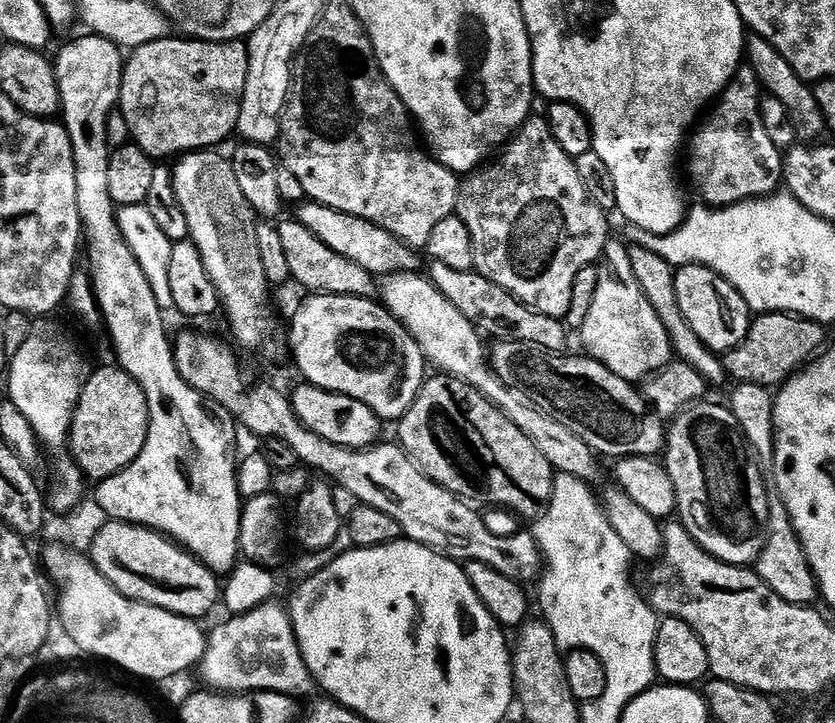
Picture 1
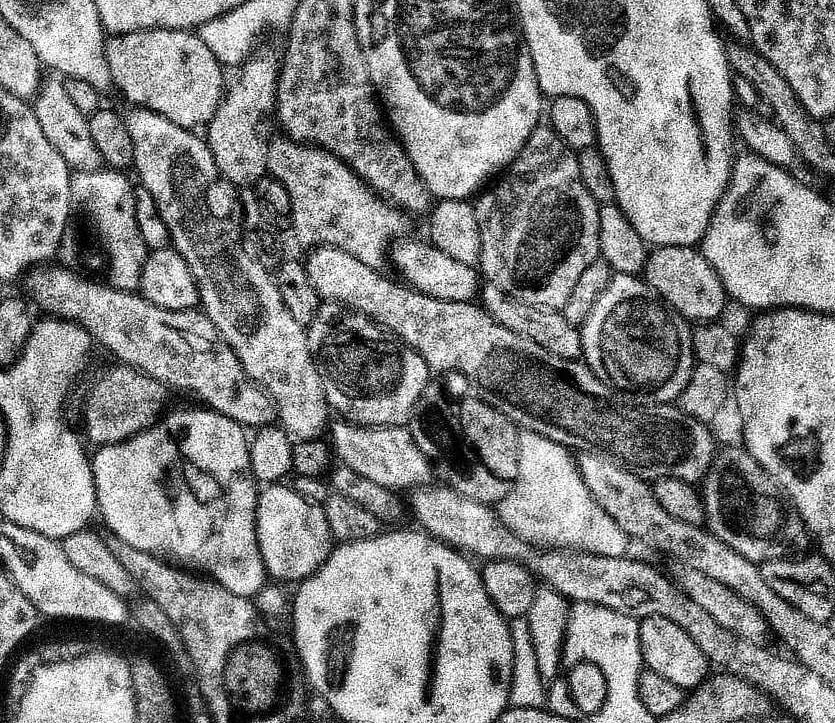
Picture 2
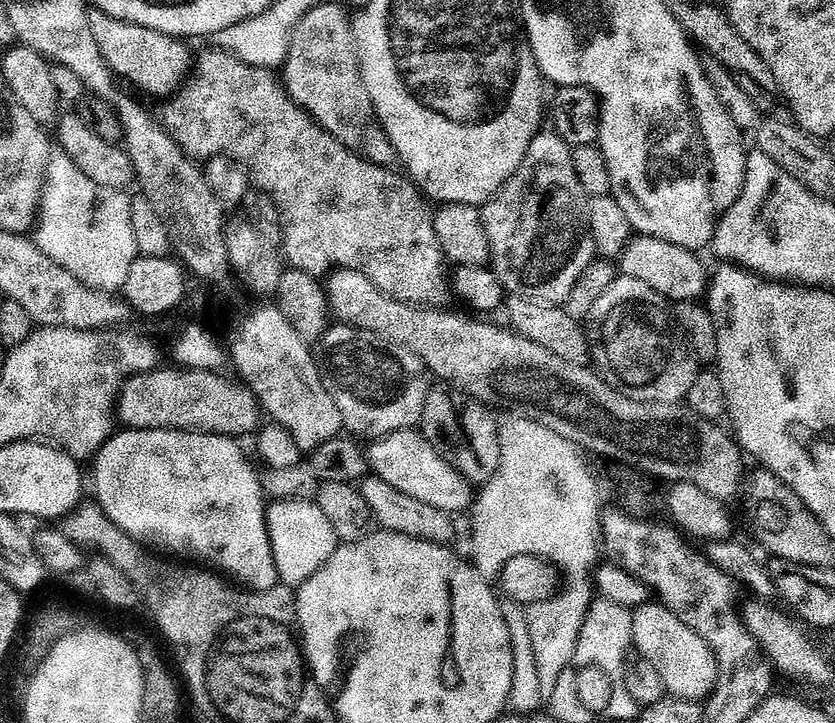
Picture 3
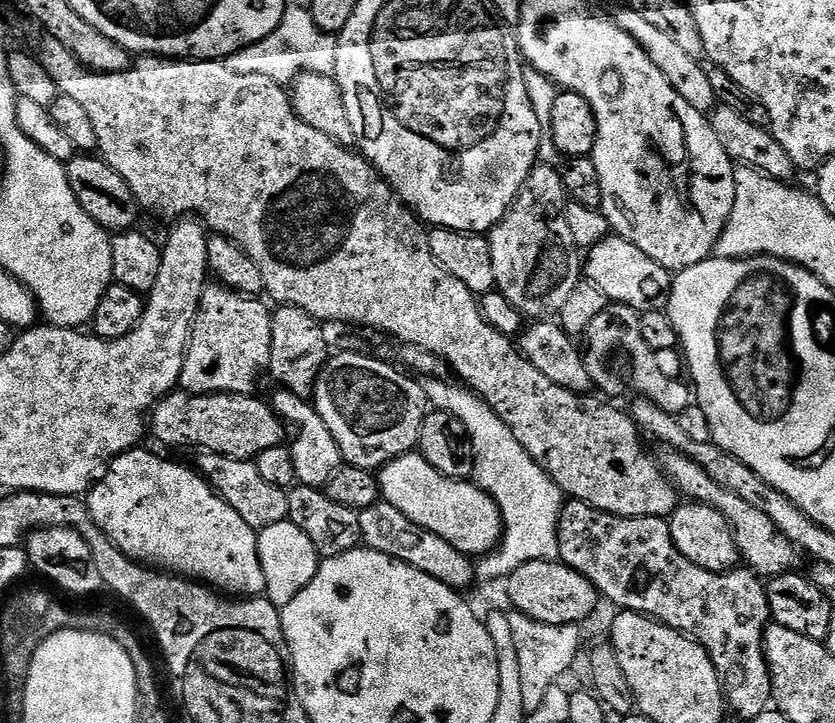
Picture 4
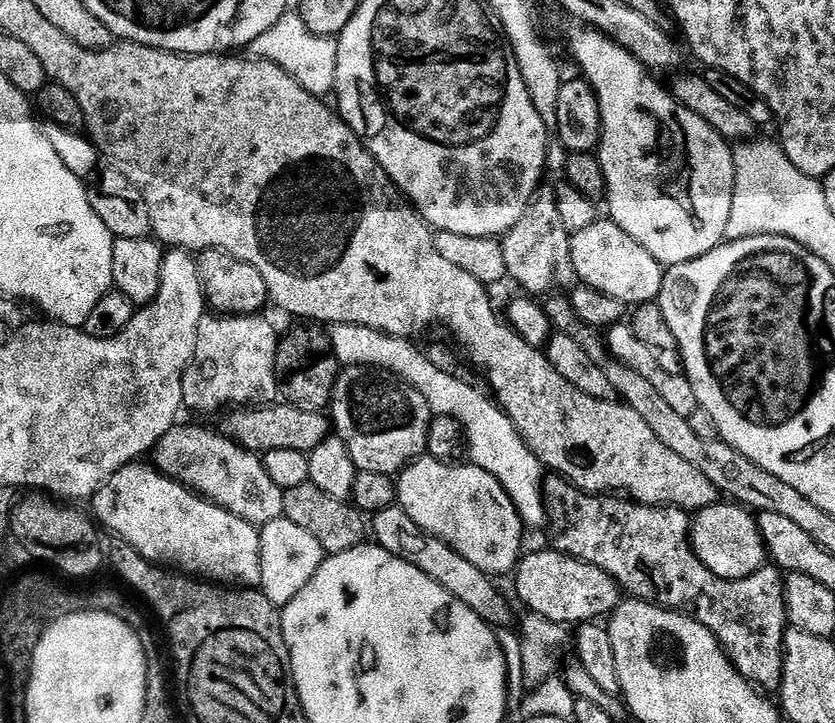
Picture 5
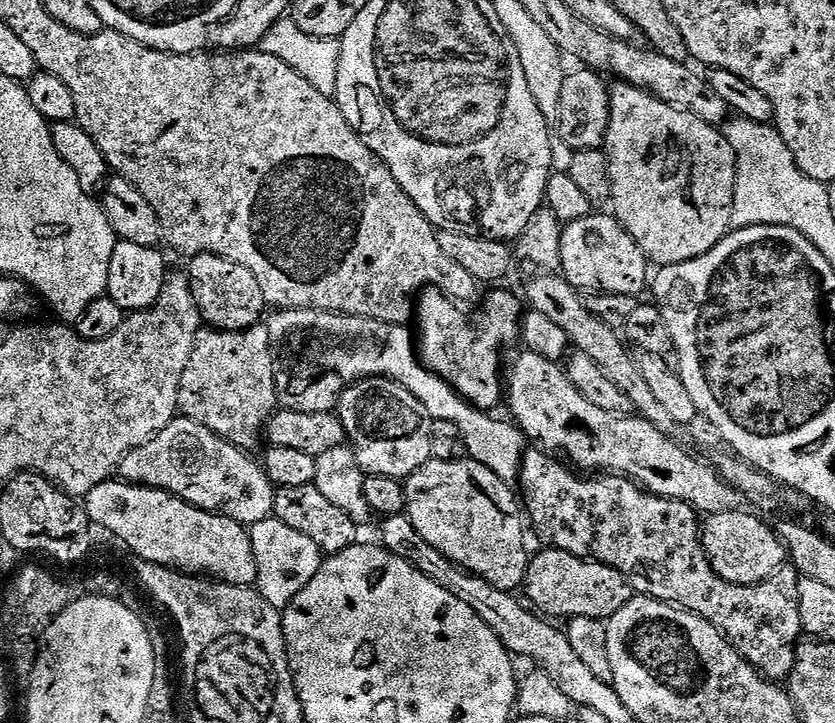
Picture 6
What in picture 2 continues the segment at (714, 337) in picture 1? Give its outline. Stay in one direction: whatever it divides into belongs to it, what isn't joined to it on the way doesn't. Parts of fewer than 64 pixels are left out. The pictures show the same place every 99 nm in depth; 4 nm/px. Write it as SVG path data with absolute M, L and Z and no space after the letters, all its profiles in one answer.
M656 248L648 257L646 277L648 284L677 312L695 322L716 322L730 305L728 291L724 289L722 278L710 266L703 251L696 248Z

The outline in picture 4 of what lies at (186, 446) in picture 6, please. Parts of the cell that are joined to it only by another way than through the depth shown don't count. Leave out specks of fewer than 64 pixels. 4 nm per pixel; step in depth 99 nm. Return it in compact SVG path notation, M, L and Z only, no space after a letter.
M201 451L196 460L195 467L201 476L208 481L210 487L254 530L272 527L276 523L287 521L288 518L288 492L278 486L270 486L262 474L258 474L258 466L251 460L239 460L223 456L217 452Z

